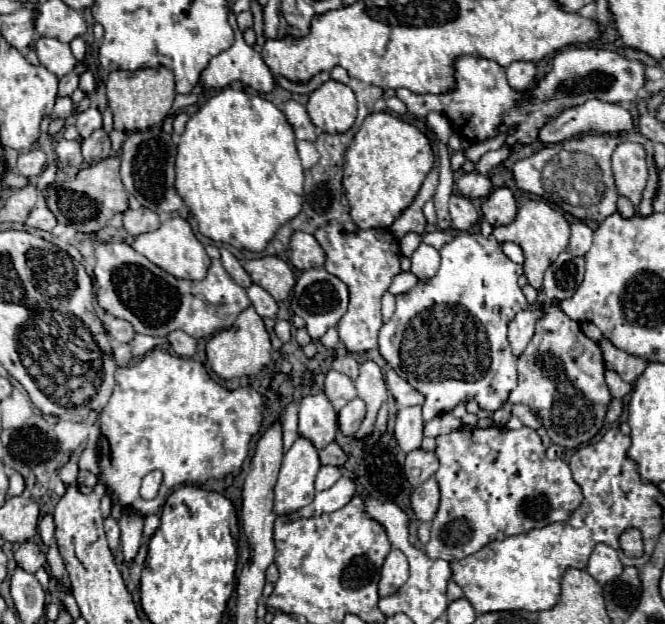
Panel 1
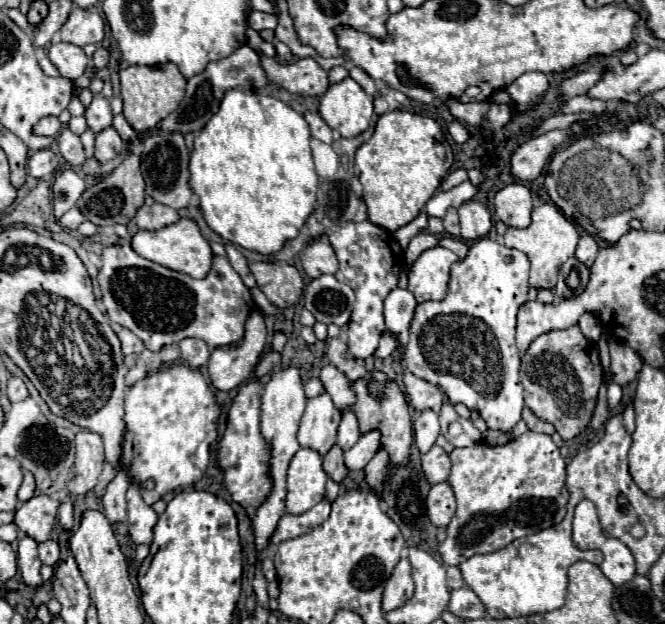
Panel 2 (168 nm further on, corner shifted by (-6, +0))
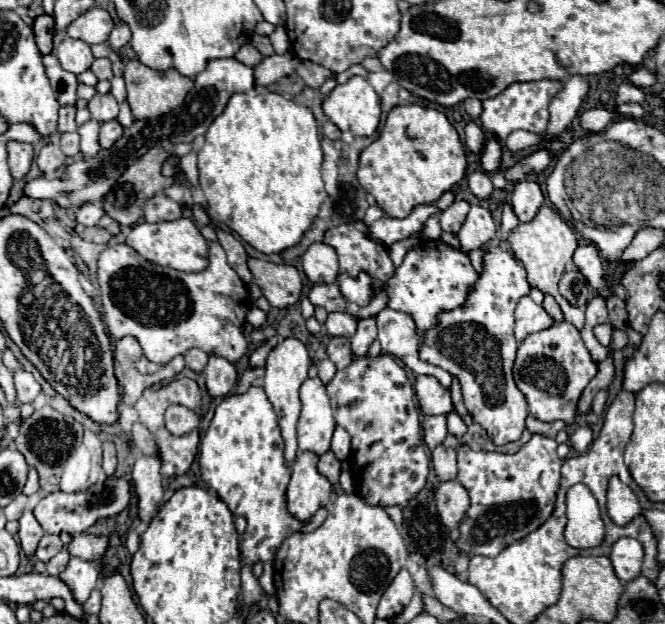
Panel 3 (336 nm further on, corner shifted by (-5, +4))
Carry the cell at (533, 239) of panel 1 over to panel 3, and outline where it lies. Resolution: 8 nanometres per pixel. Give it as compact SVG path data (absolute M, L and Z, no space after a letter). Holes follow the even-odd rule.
M543 205L543 207L539 207L533 221L521 223L515 229L511 229L507 235L507 241L509 241L515 257L525 265L529 285L543 293L553 295L560 308L563 309L565 320L581 330L585 323L584 309L572 306L558 291L558 283L565 271L565 263L569 263L573 259L573 253L577 249L575 229L559 215L557 209Z

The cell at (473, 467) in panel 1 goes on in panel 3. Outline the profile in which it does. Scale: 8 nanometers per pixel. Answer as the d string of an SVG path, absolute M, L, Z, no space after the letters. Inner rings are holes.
M533 435L513 455L473 451L467 445L457 447L457 481L469 491L471 497L471 505L459 523L461 537L455 543L459 553L467 557L495 557L507 545L523 539L543 525L555 509L561 463L555 439L545 435Z

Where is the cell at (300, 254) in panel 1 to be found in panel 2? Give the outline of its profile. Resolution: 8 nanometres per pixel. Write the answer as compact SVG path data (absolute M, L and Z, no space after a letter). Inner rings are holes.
M310 243L302 253L300 253L300 259L302 259L302 267L306 271L308 277L316 279L324 273L330 273L334 275L338 271L338 259L330 247L330 243Z

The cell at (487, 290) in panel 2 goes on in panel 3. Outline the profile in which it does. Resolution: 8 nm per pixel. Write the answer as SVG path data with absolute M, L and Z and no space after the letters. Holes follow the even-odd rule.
M489 247L483 255L483 271L467 295L467 303L455 311L439 313L435 327L427 329L421 339L419 357L433 363L461 383L461 393L473 421L479 423L495 445L517 441L529 415L527 399L513 381L513 361L517 341L513 337L513 311L523 295L529 295L527 271L513 253L501 247ZM471 351L471 353L469 353Z

